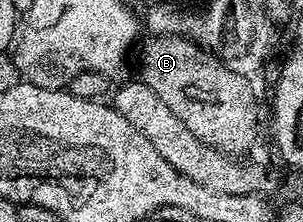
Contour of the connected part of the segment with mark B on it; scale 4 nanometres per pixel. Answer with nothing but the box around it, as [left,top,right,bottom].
[136,34,258,158]

